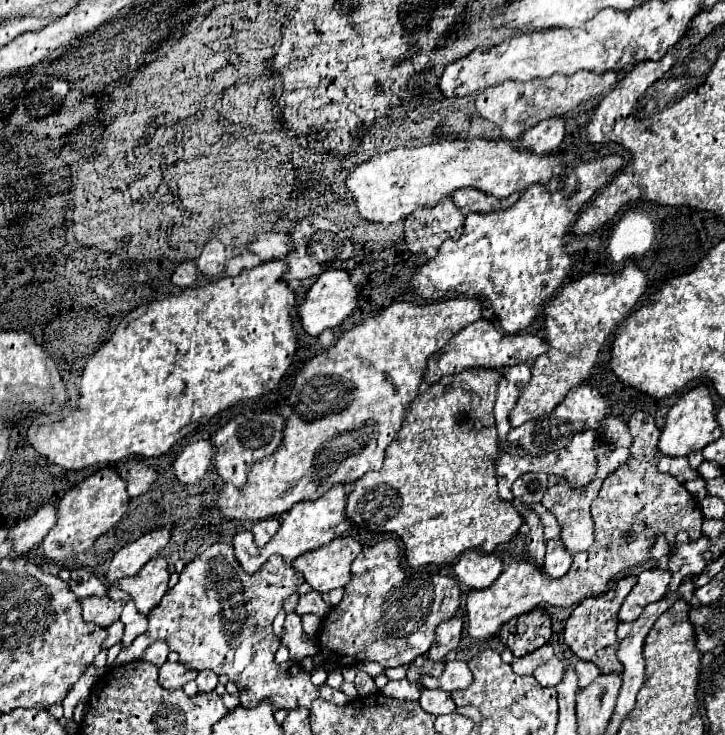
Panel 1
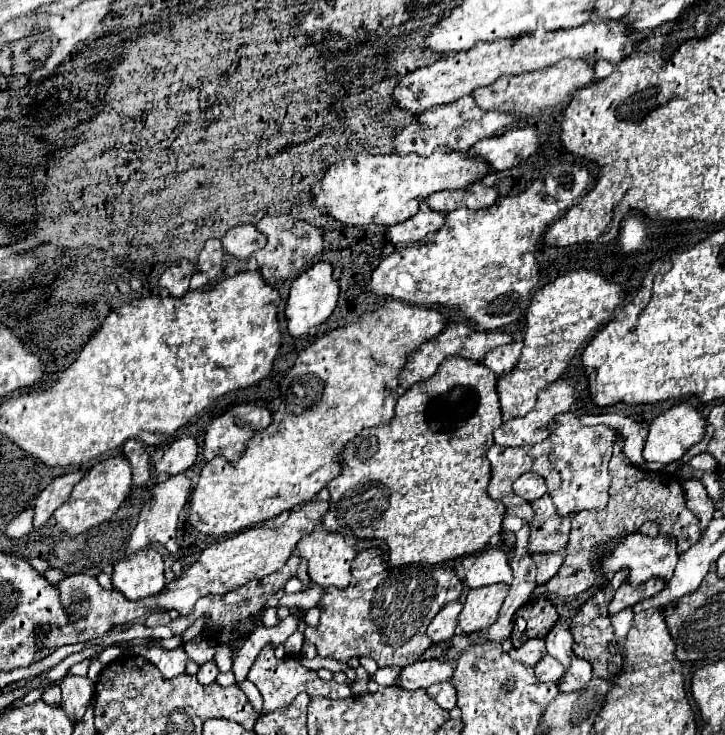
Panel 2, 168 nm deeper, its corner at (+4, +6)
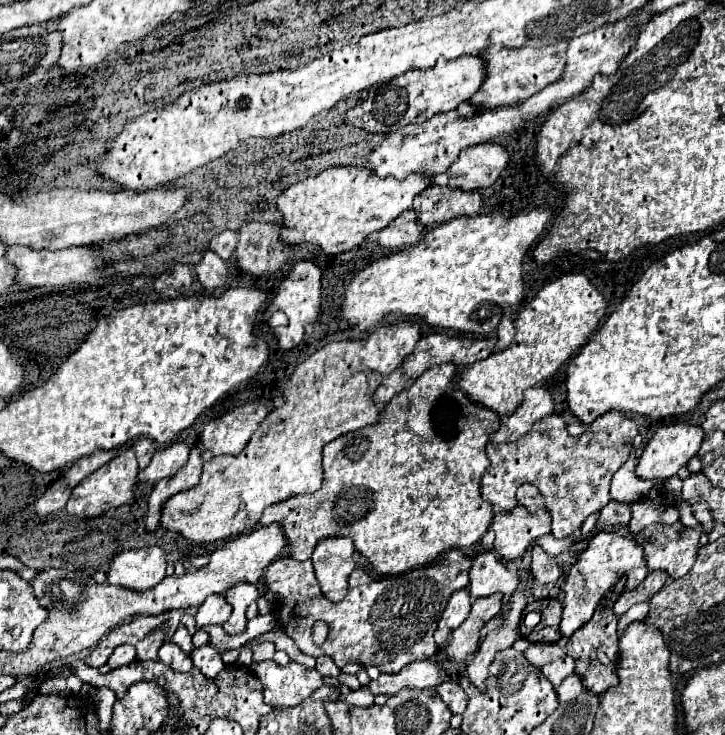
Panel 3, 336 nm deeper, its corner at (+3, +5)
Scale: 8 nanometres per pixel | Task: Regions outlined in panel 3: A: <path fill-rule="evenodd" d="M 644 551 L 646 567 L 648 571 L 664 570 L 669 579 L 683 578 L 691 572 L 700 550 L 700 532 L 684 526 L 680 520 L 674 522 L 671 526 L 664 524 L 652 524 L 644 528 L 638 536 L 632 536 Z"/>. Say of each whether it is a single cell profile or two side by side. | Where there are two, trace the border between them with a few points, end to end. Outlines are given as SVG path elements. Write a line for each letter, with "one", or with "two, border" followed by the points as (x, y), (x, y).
A: one

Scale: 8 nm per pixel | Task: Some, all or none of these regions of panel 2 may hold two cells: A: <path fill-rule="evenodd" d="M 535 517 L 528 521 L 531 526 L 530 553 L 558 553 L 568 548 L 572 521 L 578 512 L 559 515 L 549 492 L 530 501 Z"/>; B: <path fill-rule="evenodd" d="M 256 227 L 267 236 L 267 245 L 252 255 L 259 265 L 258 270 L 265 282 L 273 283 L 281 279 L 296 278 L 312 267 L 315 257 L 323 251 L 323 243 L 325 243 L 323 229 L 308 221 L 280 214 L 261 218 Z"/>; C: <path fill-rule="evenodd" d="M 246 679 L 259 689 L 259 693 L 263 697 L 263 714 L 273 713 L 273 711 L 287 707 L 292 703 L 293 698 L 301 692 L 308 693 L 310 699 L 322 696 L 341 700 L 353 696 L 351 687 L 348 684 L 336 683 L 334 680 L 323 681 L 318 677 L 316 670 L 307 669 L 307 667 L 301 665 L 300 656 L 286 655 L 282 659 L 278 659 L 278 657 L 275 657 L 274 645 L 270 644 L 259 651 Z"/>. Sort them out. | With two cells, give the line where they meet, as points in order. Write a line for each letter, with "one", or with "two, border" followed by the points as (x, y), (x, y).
A: one
B: one
C: one

